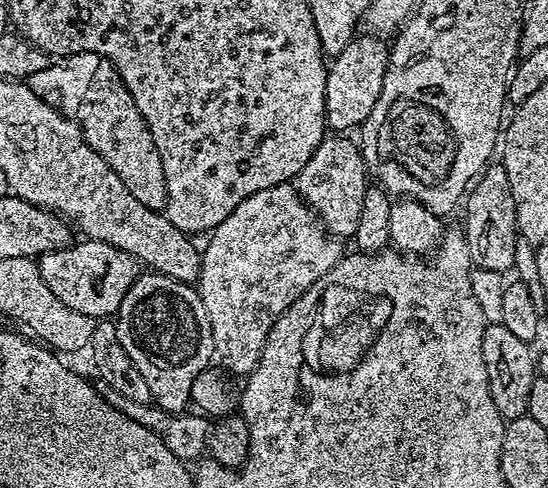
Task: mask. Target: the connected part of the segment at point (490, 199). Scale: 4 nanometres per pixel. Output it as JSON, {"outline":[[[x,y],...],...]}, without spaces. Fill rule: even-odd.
{"outline":[[[489,164],[473,181],[466,194],[468,215],[464,218],[462,233],[473,267],[507,275],[514,267],[514,248],[518,231],[516,229],[516,205],[514,192],[510,192],[510,176],[502,164]]]}

